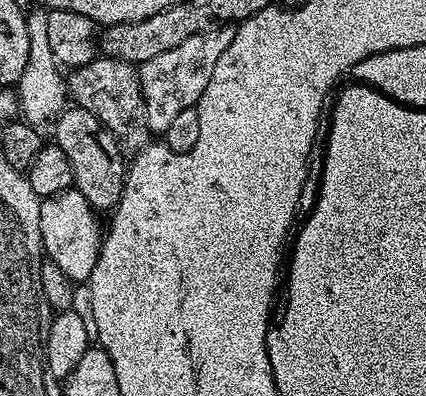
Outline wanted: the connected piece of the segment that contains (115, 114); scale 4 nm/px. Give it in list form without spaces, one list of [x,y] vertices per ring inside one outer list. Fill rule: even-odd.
[[[100,54],[89,64],[71,69],[66,76],[66,87],[75,107],[90,110],[90,114],[94,114],[94,118],[98,118],[98,122],[117,137],[123,138],[127,132],[145,127],[146,106],[137,65]]]

